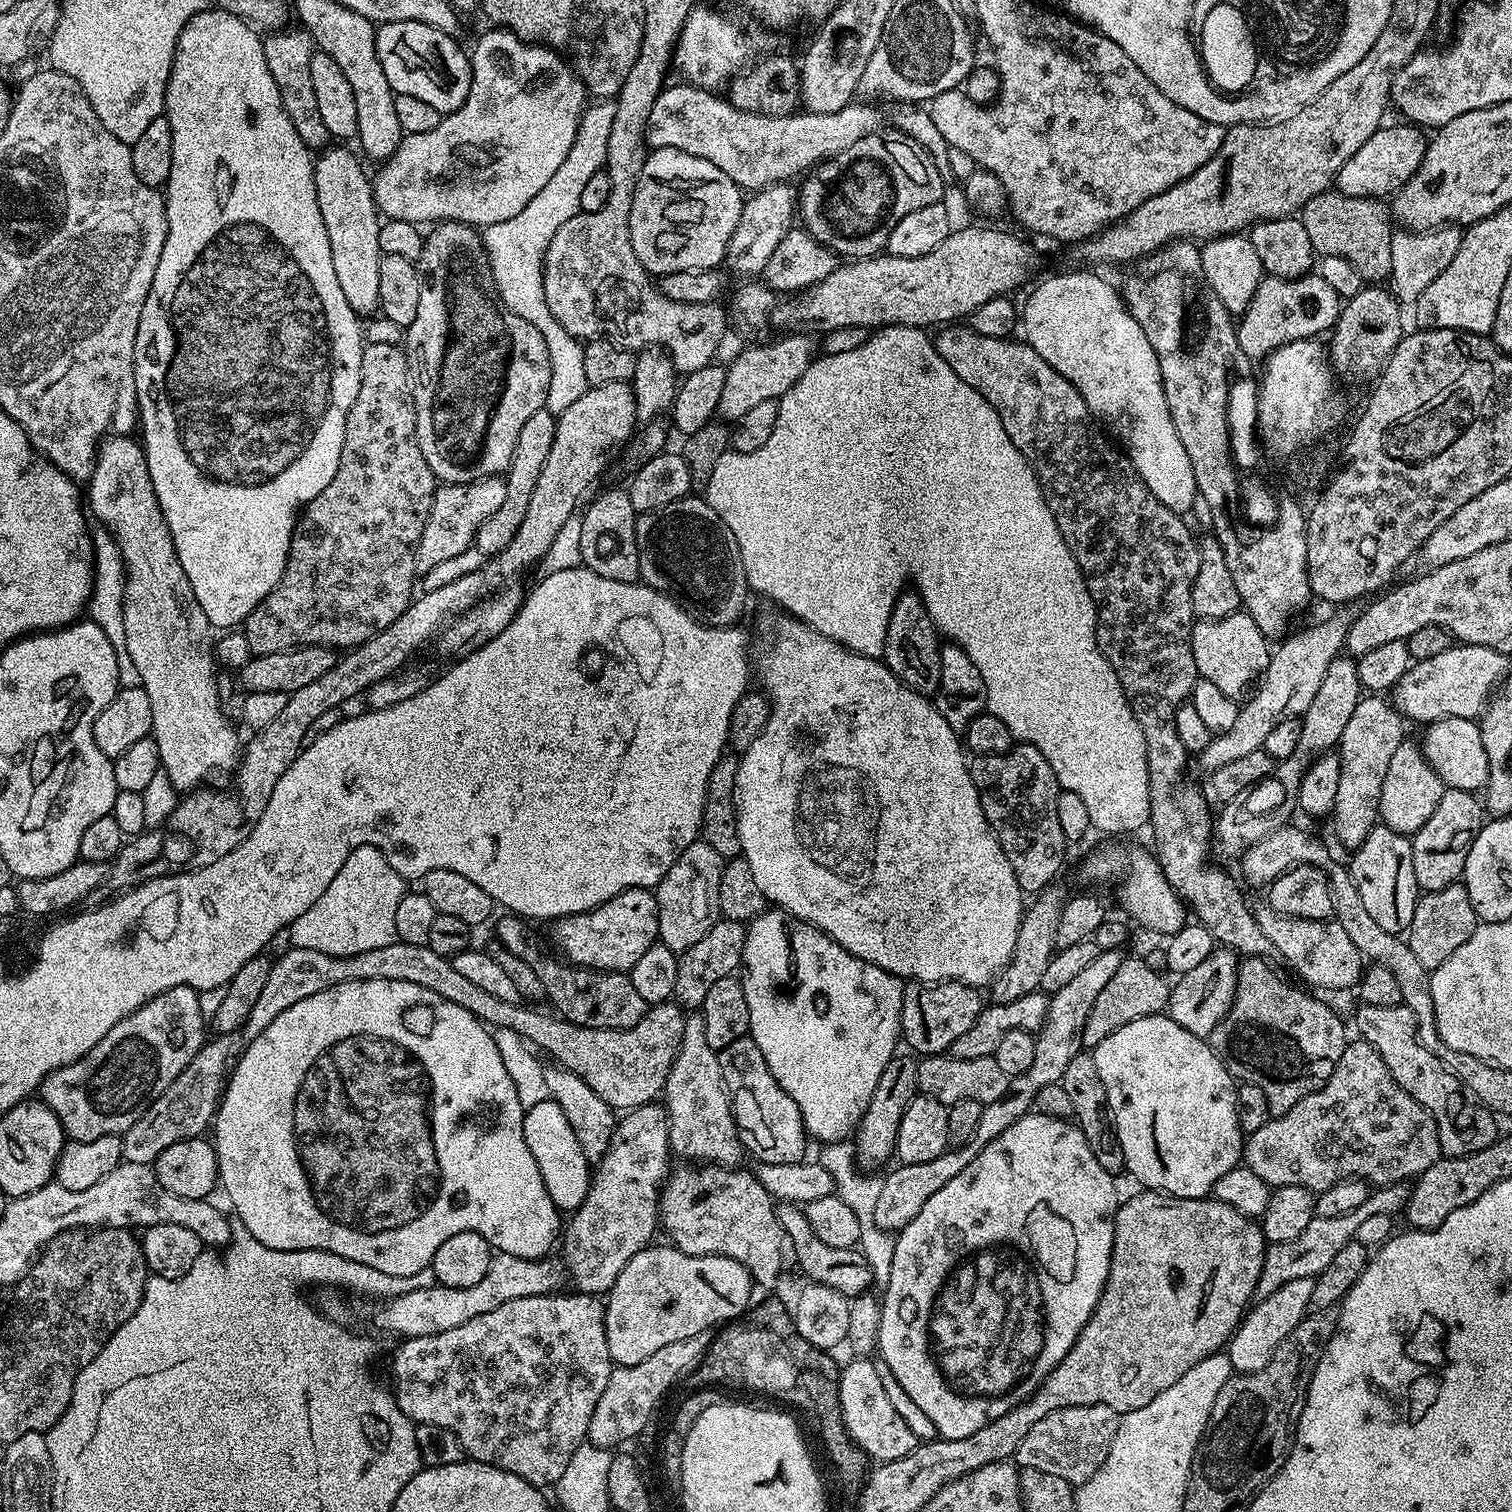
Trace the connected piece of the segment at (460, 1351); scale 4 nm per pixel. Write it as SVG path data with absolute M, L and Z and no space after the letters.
M559 1294L514 1298L503 1302L496 1310L470 1319L454 1330L443 1331L429 1336L405 1339L404 1344L392 1356L391 1387L402 1414L412 1419L413 1424L433 1424L446 1426L446 1430L454 1430L458 1434L458 1442L462 1442L464 1455L469 1460L477 1460L483 1464L493 1464L502 1470L510 1470L510 1474L518 1474L535 1488L547 1489L547 1484L560 1484L566 1465L574 1450L588 1440L590 1417L594 1415L594 1406L598 1406L598 1398L602 1398L602 1390L606 1390L606 1382L610 1382L613 1362L610 1350L606 1346L606 1326L604 1325L604 1304L595 1295L573 1294L574 1296L558 1296Z

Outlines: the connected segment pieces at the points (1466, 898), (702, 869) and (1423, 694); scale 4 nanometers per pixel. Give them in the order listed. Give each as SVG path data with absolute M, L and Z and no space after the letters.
M1457 882L1442 890L1421 895L1416 902L1414 918L1408 927L1406 939L1410 950L1414 950L1414 958L1418 958L1424 968L1431 970L1442 966L1442 962L1446 962L1446 958L1450 958L1450 954L1454 954L1454 950L1458 950L1458 946L1470 938L1470 934L1474 934L1477 923L1470 894L1463 882Z
M701 839L695 840L666 870L662 882L658 882L654 889L658 902L658 934L659 943L670 946L672 952L685 952L694 942L710 931L714 922L722 919L718 906L718 882L722 882L724 859L711 846Z
M1457 643L1442 650L1442 654L1434 654L1434 658L1415 661L1408 673L1391 689L1390 696L1396 711L1409 721L1431 722L1443 716L1476 720L1488 707L1493 692L1500 687L1504 677L1509 675L1508 660L1505 653L1493 648Z

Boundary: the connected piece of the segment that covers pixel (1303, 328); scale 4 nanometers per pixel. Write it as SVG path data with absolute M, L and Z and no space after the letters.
M1319 274L1299 276L1293 280L1265 275L1243 313L1238 316L1236 337L1242 354L1249 360L1263 361L1273 348L1292 340L1319 337L1335 328L1342 301L1334 289L1322 282Z

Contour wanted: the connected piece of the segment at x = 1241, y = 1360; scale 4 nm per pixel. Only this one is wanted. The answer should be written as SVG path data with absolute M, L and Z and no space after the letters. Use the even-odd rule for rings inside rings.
M1312 1278L1307 1280L1291 1280L1286 1282L1284 1286L1278 1286L1278 1290L1274 1290L1269 1296L1259 1297L1249 1307L1248 1311L1244 1314L1244 1319L1237 1326L1235 1334L1228 1339L1226 1345L1233 1373L1257 1372L1262 1370L1262 1366L1266 1366L1266 1362L1270 1362L1270 1358L1274 1358L1274 1350L1278 1350L1278 1346L1294 1330L1294 1326L1298 1326L1298 1322L1302 1322L1304 1317L1308 1315L1310 1311L1310 1294L1314 1294L1315 1285L1316 1281Z

